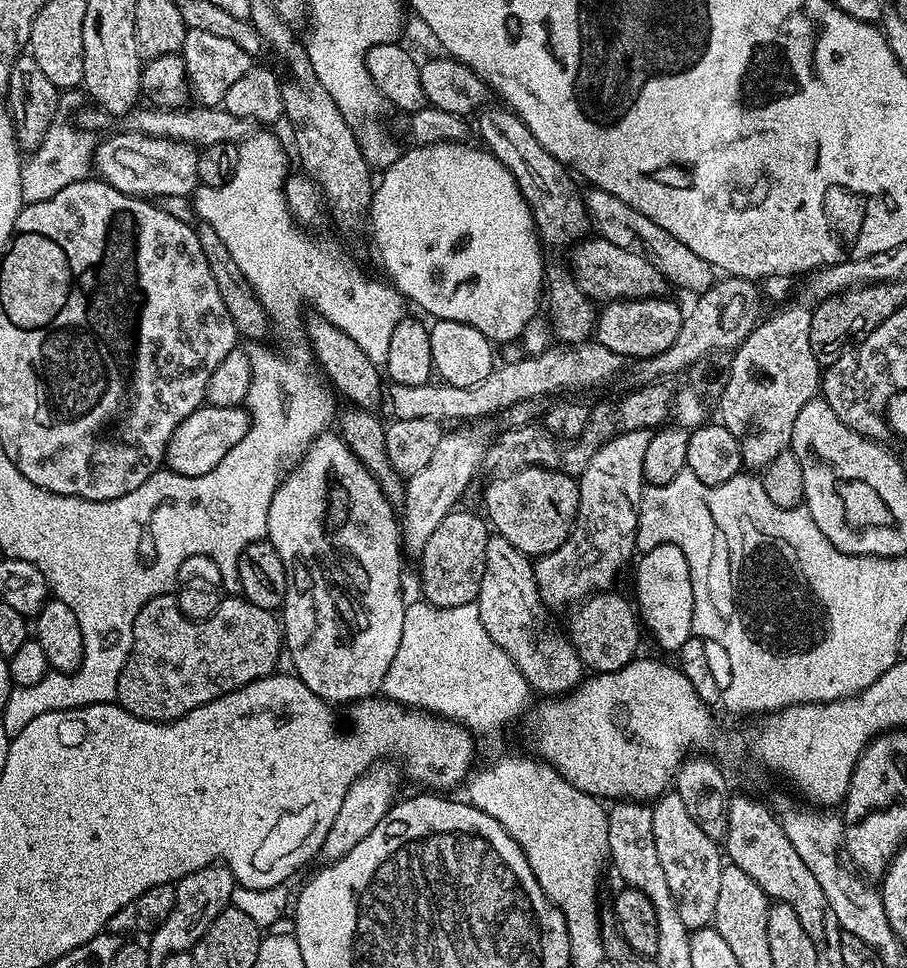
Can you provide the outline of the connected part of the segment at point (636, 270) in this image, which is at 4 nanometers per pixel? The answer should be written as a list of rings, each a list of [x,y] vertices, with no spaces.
[[[585,238],[571,249],[572,264],[570,274],[576,279],[576,285],[587,296],[596,302],[613,300],[651,300],[665,295],[670,284],[663,274],[646,258],[638,258],[638,254],[630,254],[630,250],[622,250],[622,246],[614,246],[614,242],[606,242],[599,238]]]

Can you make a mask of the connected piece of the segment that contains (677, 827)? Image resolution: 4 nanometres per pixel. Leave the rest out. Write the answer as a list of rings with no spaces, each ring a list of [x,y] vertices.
[[[675,790],[656,797],[651,810],[654,818],[654,846],[658,846],[658,862],[662,862],[662,870],[666,874],[670,894],[674,894],[678,914],[690,930],[709,927],[716,918],[718,890],[725,866],[721,845],[710,834],[704,833],[698,822],[694,822],[694,818],[690,818],[686,802],[682,802]]]

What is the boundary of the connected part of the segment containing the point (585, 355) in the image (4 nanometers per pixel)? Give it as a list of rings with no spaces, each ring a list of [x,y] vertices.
[[[585,342],[582,344],[573,344],[571,346],[550,346],[545,352],[528,354],[523,358],[525,360],[516,360],[513,362],[513,364],[502,365],[501,368],[500,365],[493,367],[492,373],[486,378],[482,378],[482,382],[477,382],[475,386],[450,386],[449,384],[445,384],[443,382],[429,382],[427,384],[423,384],[422,386],[402,386],[401,384],[392,384],[390,388],[390,400],[392,396],[393,413],[391,415],[398,420],[405,420],[406,418],[430,418],[431,420],[439,420],[441,422],[447,422],[447,420],[474,420],[478,416],[490,416],[494,412],[496,412],[496,414],[503,413],[505,408],[514,406],[523,400],[540,400],[541,398],[545,398],[544,396],[548,395],[550,392],[558,392],[566,388],[580,388],[582,386],[592,388],[598,384],[606,383],[607,380],[613,379],[612,381],[615,381],[617,377],[621,375],[622,369],[625,367],[623,364],[626,364],[625,357],[614,354],[614,350],[610,350],[606,346],[602,346],[601,344],[595,342]]]

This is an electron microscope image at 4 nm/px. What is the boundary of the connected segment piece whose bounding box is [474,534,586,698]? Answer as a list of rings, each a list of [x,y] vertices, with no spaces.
[[[499,534],[489,535],[486,542],[486,570],[482,574],[482,586],[478,590],[474,603],[478,606],[478,614],[482,618],[482,626],[486,626],[486,634],[510,654],[510,658],[518,666],[518,670],[526,678],[529,689],[533,693],[541,692],[544,698],[563,696],[571,692],[577,684],[585,679],[586,669],[580,661],[580,655],[572,645],[571,639],[563,631],[552,625],[552,616],[540,596],[536,585],[536,570],[533,561],[518,546],[512,546],[506,538]]]

